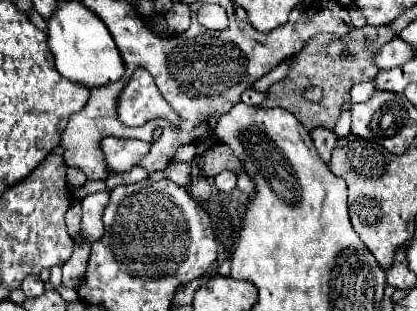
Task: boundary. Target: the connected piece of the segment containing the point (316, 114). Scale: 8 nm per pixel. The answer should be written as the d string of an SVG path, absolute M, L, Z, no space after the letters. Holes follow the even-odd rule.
M390 25L382 27L362 27L362 29L352 29L344 37L334 37L334 35L316 35L308 45L294 55L292 59L292 69L288 77L276 85L270 87L268 91L268 101L262 107L282 107L290 111L308 131L312 131L318 125L324 125L328 129L334 129L342 105L350 101L350 87L356 83L364 83L376 77L380 69L376 69L374 57L380 51L382 45L398 37ZM308 87L320 87L324 97L322 101L314 103L304 97L304 91Z

